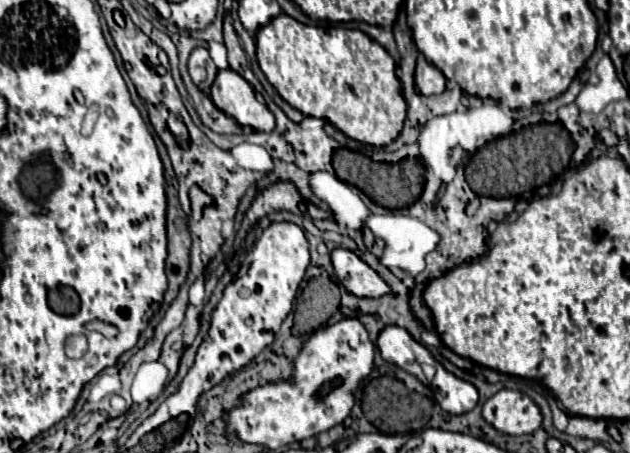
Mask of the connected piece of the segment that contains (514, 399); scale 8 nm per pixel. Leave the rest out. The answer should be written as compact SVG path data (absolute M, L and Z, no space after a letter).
M501 389L483 405L483 417L507 435L525 435L541 427L543 415L537 403L513 389Z

